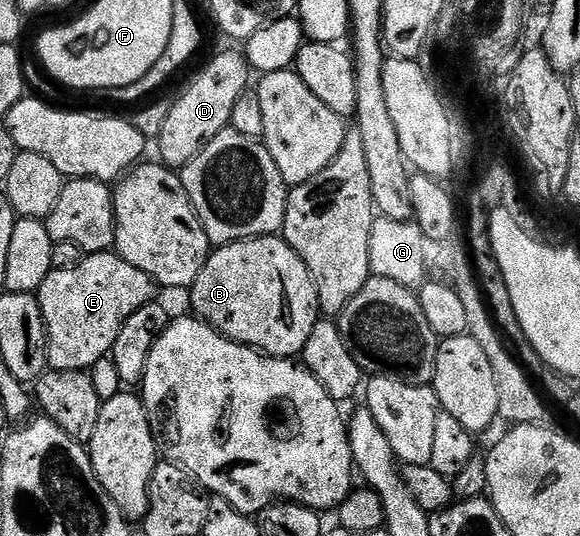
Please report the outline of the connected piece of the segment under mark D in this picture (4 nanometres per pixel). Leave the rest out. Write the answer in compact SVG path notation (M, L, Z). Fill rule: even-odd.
M223 51L204 65L203 72L184 89L183 96L172 102L169 117L165 117L165 125L161 125L157 146L163 166L182 169L217 133L231 126L233 105L249 87L247 75L247 61L240 52L238 55L235 51Z

